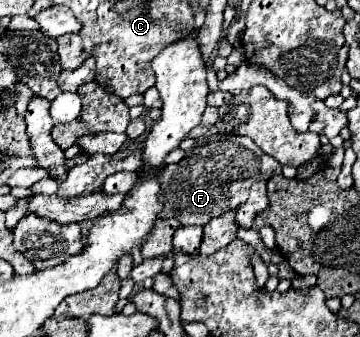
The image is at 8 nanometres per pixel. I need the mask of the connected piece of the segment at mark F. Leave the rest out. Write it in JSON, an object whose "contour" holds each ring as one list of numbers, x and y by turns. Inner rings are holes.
{"contour":[[209,134,195,140,195,146,185,152,183,160,165,166,157,180,161,192,157,196,163,210,161,218,177,218,183,226,205,226,211,218,217,218,229,210,235,210,249,196,249,188,257,178,269,180,281,172,281,164,259,150,259,146,247,136,235,134]]}

